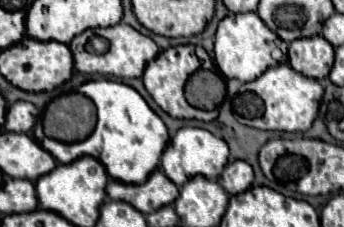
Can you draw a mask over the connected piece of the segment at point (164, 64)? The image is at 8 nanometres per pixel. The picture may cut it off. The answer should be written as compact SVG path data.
M174 46L168 50L162 50L158 54L158 58L154 58L154 62L150 62L144 70L144 86L150 92L150 96L154 98L154 102L172 118L194 118L194 120L204 120L204 122L212 122L218 116L218 110L212 112L204 112L198 108L192 108L186 98L184 98L184 84L188 80L190 74L194 74L196 70L202 68L202 64L208 60L210 56L200 48L200 46Z

